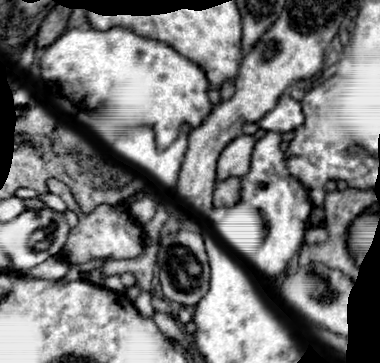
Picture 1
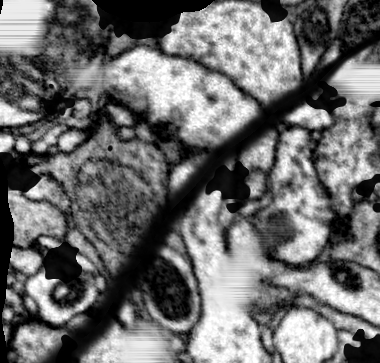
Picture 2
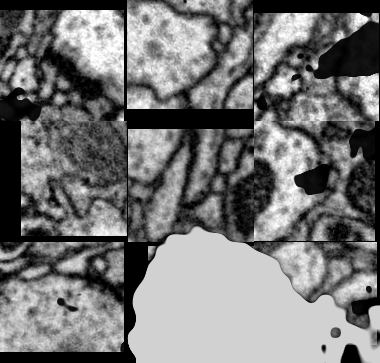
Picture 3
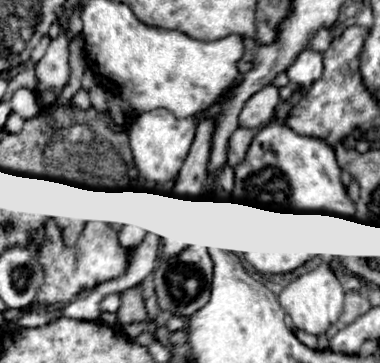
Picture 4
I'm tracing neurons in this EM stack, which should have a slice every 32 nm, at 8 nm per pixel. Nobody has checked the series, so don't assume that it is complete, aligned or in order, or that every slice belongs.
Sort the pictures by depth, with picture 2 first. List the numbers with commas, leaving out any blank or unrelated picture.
2, 1, 3, 4

